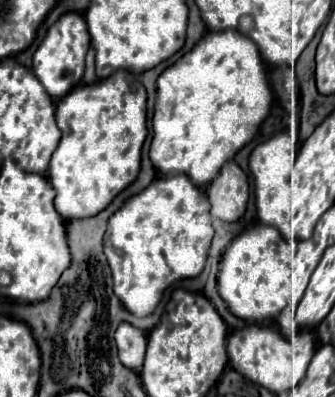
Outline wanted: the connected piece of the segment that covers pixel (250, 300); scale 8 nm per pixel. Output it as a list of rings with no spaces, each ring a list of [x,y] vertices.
[[[268,225],[250,227],[230,243],[219,264],[217,288],[228,309],[238,319],[250,323],[270,321],[276,319],[288,305],[286,289],[290,285],[290,255],[286,255],[286,249],[288,245],[280,233]]]

